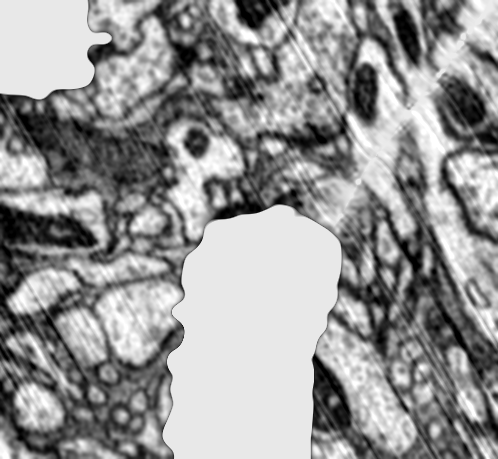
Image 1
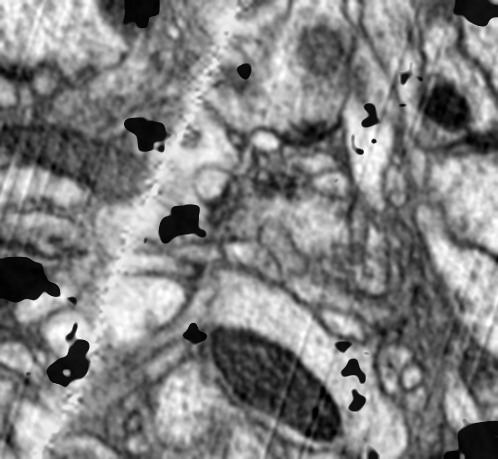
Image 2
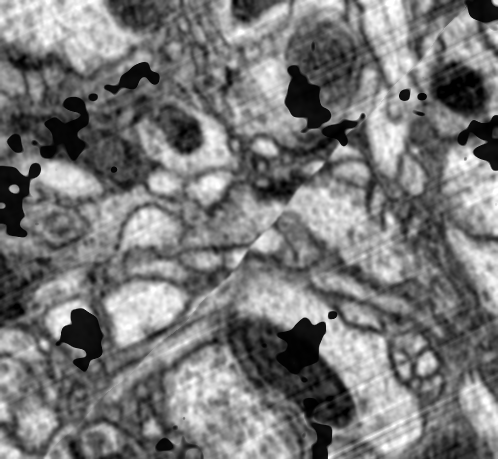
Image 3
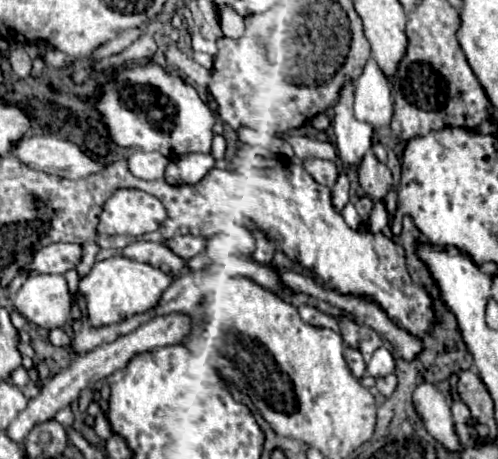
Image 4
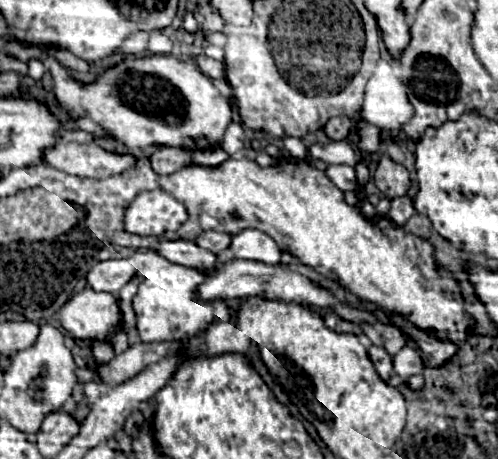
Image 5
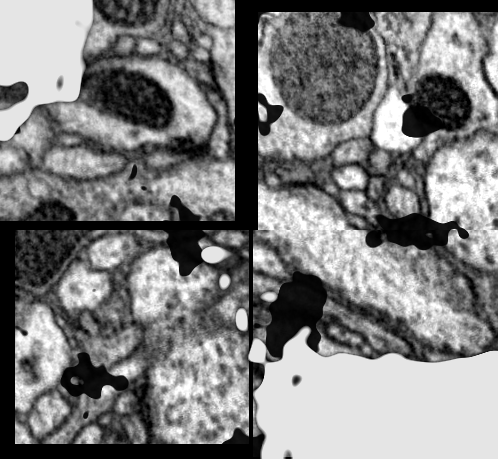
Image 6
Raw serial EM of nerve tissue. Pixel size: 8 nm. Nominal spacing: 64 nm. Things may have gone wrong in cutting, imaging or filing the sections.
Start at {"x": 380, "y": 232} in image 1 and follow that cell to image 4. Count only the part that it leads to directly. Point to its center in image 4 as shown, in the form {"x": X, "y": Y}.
{"x": 351, "y": 217}

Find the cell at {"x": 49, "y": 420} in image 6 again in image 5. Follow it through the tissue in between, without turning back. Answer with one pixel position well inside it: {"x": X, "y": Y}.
{"x": 59, "y": 429}

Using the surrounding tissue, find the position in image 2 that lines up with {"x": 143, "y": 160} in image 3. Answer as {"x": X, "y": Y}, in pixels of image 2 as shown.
{"x": 138, "y": 170}

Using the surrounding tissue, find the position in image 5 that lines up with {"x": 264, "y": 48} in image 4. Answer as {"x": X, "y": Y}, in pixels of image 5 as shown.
{"x": 273, "y": 39}

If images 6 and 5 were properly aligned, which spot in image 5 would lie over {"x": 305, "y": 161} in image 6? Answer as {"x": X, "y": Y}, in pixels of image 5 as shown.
{"x": 295, "y": 137}

